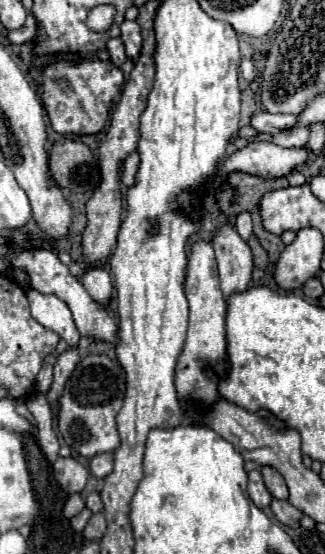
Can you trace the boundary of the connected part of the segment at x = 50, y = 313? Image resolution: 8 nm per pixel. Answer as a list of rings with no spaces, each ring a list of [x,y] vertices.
[[[28,290],[28,302],[30,302],[30,312],[32,312],[34,320],[38,320],[42,326],[54,330],[56,334],[60,334],[68,346],[78,344],[80,334],[74,326],[72,314],[58,296],[44,296],[36,290]]]

